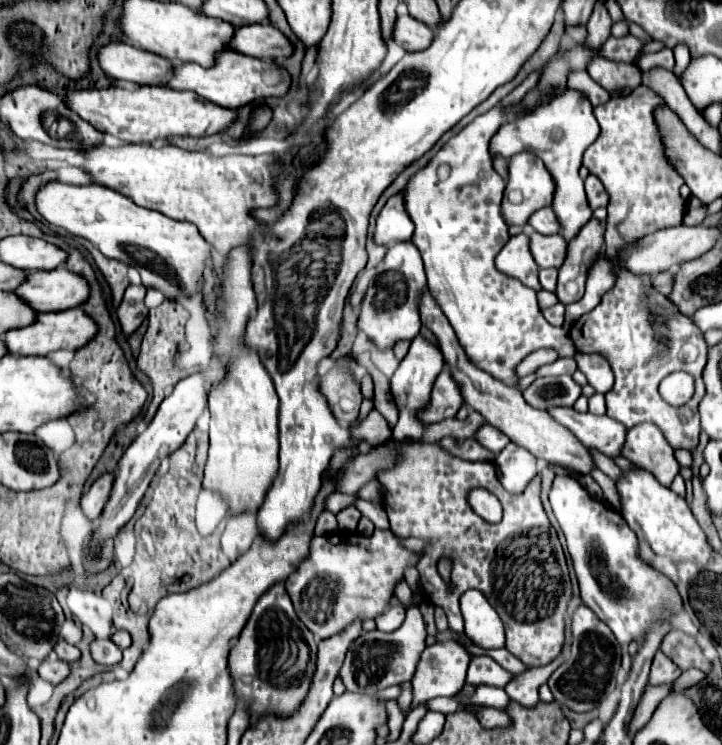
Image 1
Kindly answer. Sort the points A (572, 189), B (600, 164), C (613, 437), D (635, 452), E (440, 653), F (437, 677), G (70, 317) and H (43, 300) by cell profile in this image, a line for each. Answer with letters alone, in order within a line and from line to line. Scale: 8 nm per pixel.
A
B
C
D
E F
G
H

